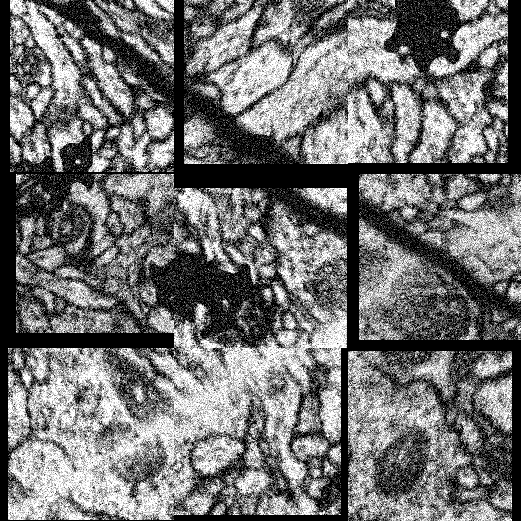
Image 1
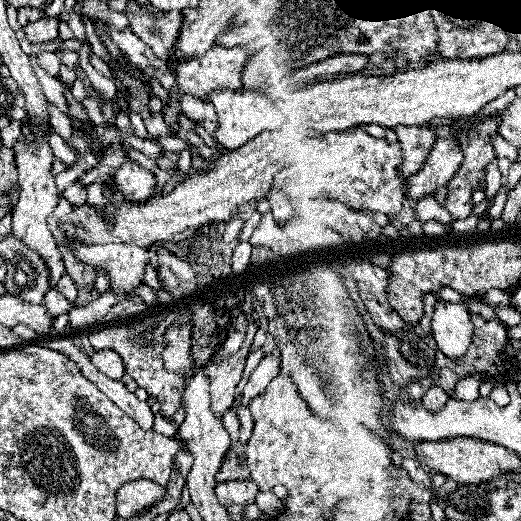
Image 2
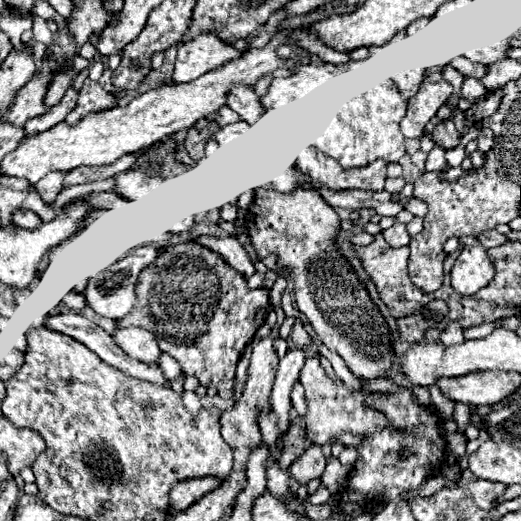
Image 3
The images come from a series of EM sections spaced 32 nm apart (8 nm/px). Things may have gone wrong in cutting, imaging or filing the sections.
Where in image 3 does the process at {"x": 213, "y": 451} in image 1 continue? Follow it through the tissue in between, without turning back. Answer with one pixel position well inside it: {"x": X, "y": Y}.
{"x": 187, "y": 493}

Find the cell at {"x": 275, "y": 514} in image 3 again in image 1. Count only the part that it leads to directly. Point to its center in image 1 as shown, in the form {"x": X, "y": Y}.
{"x": 254, "y": 482}

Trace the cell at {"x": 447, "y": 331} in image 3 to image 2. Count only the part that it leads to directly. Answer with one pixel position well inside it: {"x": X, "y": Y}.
{"x": 435, "y": 399}

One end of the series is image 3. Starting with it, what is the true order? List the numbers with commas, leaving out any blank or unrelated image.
3, 2, 1

